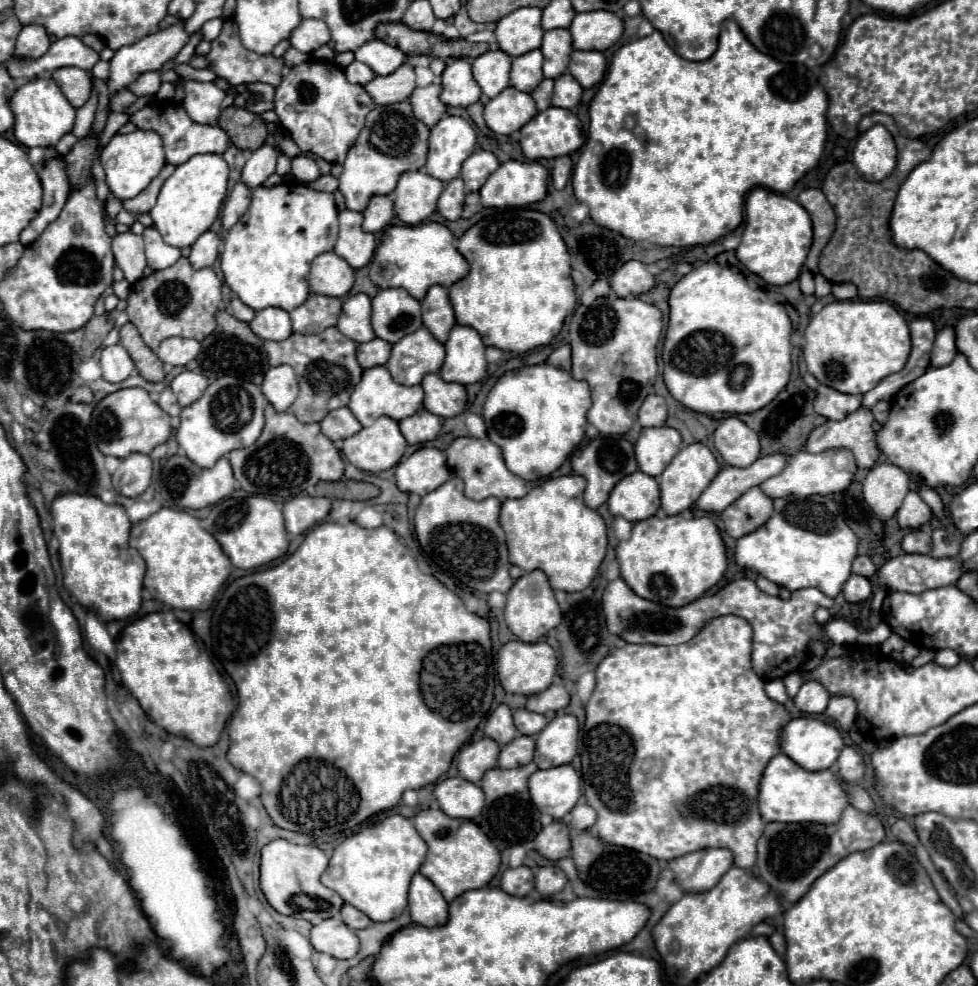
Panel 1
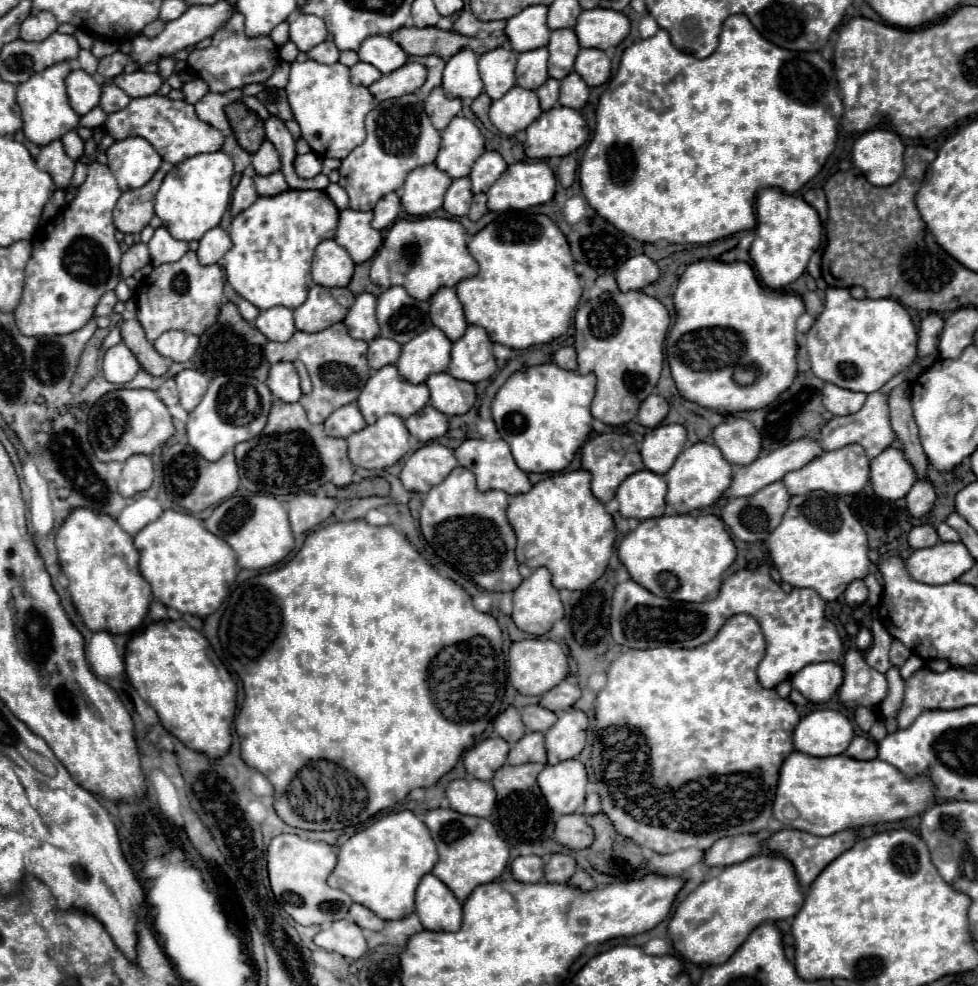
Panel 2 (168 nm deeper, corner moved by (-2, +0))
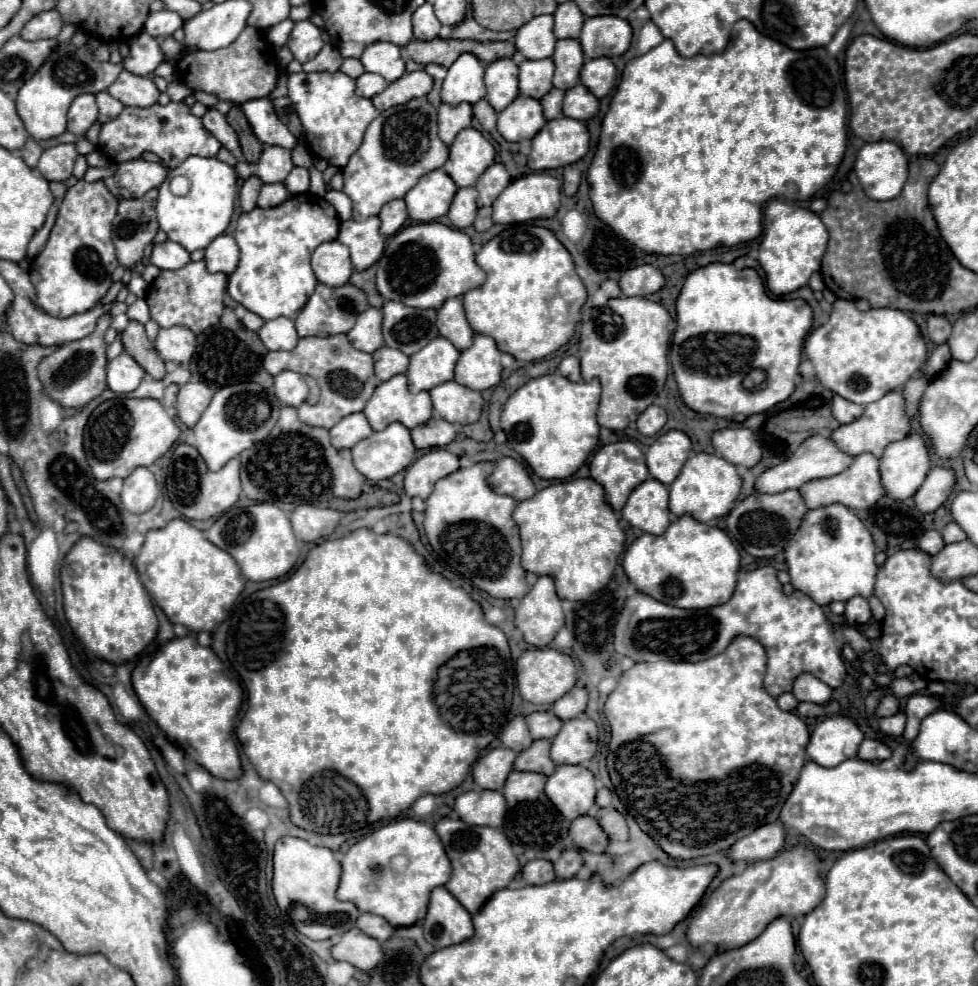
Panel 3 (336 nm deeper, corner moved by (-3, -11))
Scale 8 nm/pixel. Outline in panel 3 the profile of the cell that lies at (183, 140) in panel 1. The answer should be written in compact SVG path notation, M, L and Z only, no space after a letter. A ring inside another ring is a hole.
M169 102L167 106L153 104L149 108L131 108L127 106L113 122L105 122L99 132L99 150L109 156L113 162L125 162L139 158L143 152L153 152L161 158L167 170L175 170L189 156L213 158L217 156L221 144L213 134L209 134L201 118L189 112L189 106L183 102Z

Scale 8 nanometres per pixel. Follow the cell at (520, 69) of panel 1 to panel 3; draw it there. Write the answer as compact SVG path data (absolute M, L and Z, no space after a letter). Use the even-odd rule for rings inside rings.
M525 60L519 66L519 94L529 98L543 98L551 88L553 60Z

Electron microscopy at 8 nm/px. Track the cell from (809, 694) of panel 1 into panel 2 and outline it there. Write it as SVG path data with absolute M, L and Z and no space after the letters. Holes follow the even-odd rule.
M810 663L792 677L792 687L812 703L826 703L842 685L844 673L838 663Z

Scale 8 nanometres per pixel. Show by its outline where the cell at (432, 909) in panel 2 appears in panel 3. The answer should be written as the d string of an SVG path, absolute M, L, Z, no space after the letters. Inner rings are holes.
M435 888L427 906L423 930L429 944L445 948L473 936L471 914L445 888Z

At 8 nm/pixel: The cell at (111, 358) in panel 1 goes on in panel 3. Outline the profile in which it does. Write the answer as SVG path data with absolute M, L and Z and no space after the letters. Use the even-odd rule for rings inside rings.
M119 354L107 364L107 386L117 394L133 392L143 380L145 370L127 354Z

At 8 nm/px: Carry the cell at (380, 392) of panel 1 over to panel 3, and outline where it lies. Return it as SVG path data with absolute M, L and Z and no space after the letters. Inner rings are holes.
M397 374L375 388L363 414L373 430L383 430L391 422L401 422L411 430L427 422L433 416L433 408L429 392L411 394L405 374Z

